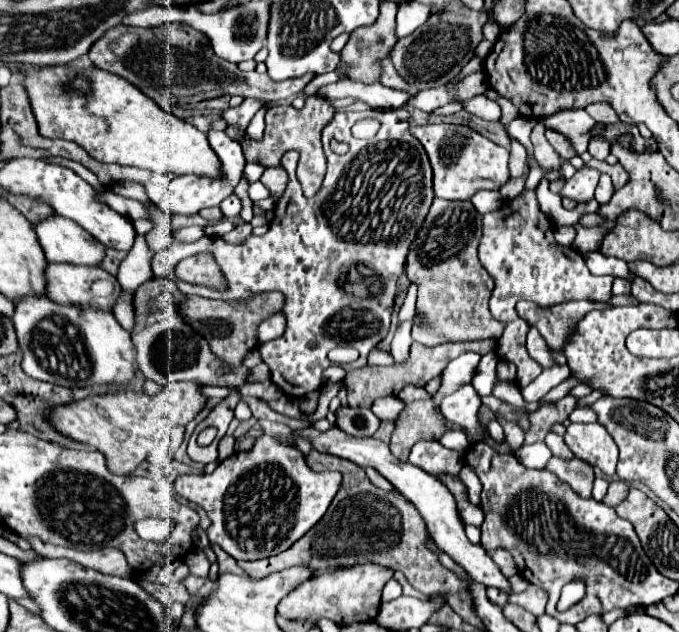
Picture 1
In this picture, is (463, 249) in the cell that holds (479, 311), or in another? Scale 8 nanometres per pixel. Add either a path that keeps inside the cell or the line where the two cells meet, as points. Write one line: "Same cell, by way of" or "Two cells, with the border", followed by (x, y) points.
Same cell, by way of (478, 280)

